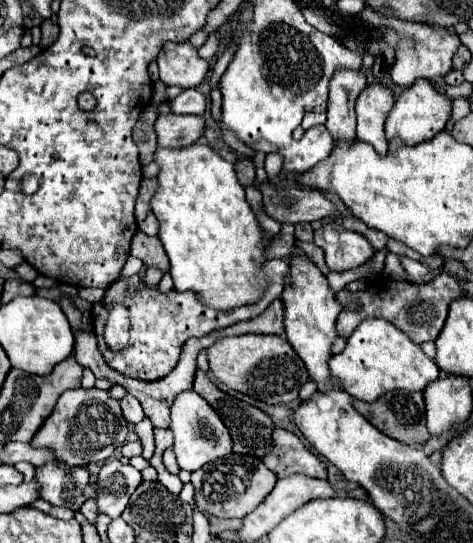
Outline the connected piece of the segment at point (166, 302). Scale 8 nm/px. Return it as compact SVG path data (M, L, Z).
M271 259L271 261L267 261L267 265L263 269L265 269L267 279L269 279L269 287L267 287L263 299L255 305L239 307L239 309L229 311L229 313L217 313L215 309L205 307L189 291L179 293L179 291L171 289L167 293L161 293L157 285L153 285L153 287L147 285L143 275L121 277L119 281L115 281L107 289L103 301L93 303L93 309L91 309L91 313L93 313L93 331L97 335L97 343L103 341L103 327L105 327L107 307L113 305L113 303L121 303L121 305L129 307L129 313L131 313L131 339L129 339L127 347L119 353L109 351L107 347L103 347L103 349L99 347L99 353L103 355L105 363L111 369L115 369L115 371L119 371L127 377L133 377L133 379L139 379L139 381L159 381L159 379L163 379L165 375L169 375L175 369L175 365L181 357L181 349L183 349L187 339L203 337L203 335L209 335L217 329L225 329L229 325L235 325L239 321L253 319L253 317L261 315L281 295L285 283L287 283L289 265L283 259Z

